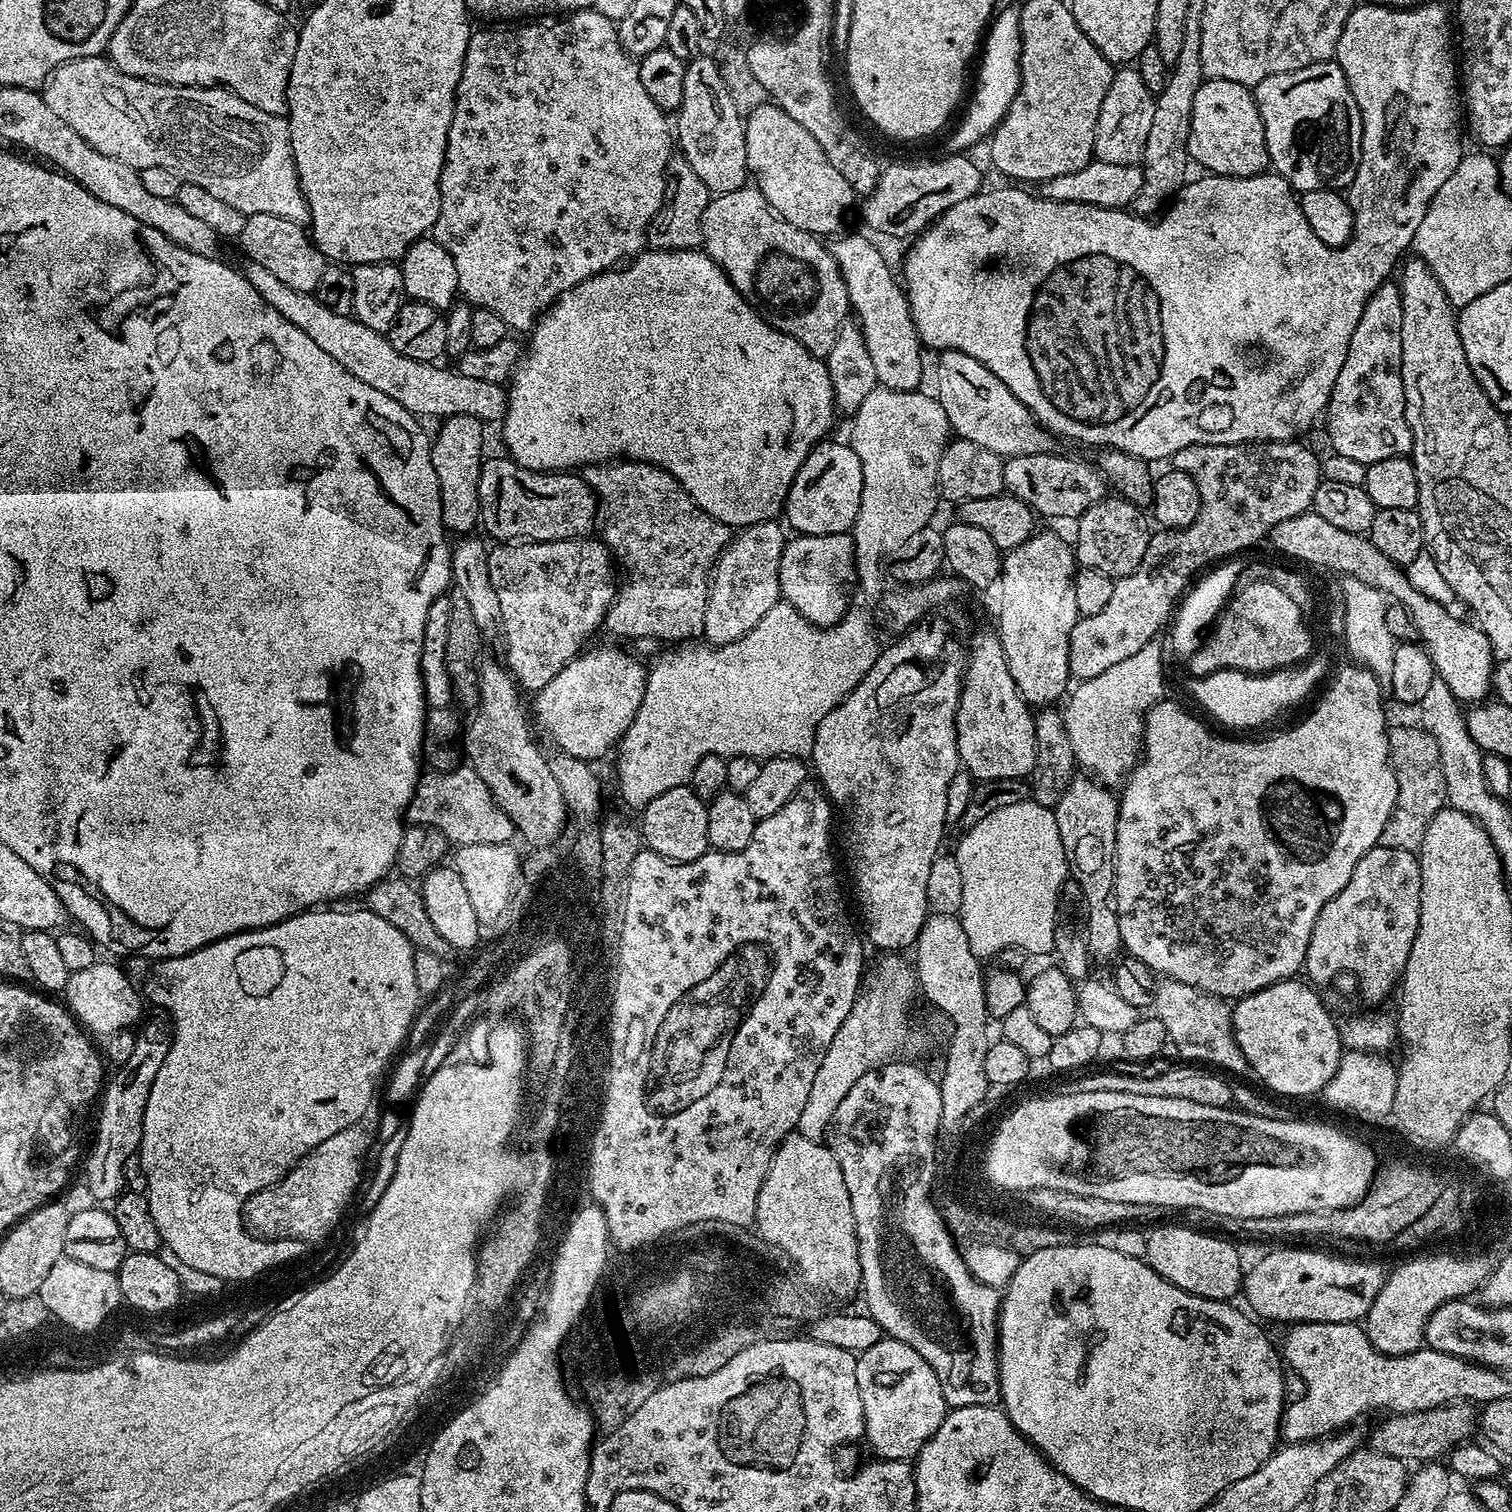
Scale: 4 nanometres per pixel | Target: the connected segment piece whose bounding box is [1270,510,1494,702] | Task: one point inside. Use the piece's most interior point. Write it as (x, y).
(1462, 655)

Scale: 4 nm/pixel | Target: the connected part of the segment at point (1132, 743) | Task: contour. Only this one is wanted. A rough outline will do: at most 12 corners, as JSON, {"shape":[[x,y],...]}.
{"shape":[[1159,639],[1063,705],[1077,765],[1119,785],[1165,699]]}

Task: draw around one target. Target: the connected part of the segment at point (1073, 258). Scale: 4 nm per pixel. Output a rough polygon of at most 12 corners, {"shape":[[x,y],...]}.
{"shape":[[1357,3],[1352,239],[1279,174],[1160,221],[981,190],[928,350],[1053,437],[1296,440],[1458,170],[1440,4]]}

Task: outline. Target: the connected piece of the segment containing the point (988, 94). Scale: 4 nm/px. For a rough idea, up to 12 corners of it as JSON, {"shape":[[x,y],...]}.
{"shape":[[1021,8],[985,31],[972,99],[949,155],[983,143],[1020,89]]}

